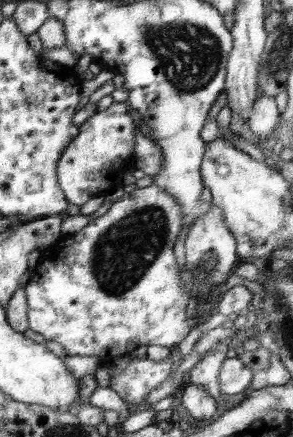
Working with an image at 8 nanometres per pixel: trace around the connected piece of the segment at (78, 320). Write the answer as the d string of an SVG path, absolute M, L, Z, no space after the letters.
M152 183L147 187L136 188L131 193L125 192L121 198L112 203L105 215L92 219L89 225L79 233L59 236L55 244L40 251L39 264L30 270L28 278L26 278L26 286L23 291L25 291L28 302L28 328L33 329L35 333L41 333L46 341L57 341L65 348L67 356L90 356L102 361L116 359L118 356L123 356L123 353L133 352L133 349L137 349L141 345L163 345L172 349L174 345L180 344L191 331L189 323L187 323L189 294L185 293L185 288L191 291L194 288L195 280L191 271L177 267L177 259L175 259L175 251L173 251L173 245L175 245L179 229L181 229L181 219L183 219L182 207L176 202L176 199L167 190Z

